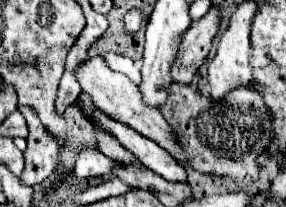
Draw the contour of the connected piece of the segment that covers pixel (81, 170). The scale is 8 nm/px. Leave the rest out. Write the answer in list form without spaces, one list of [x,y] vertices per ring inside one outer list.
[[[83,148],[75,158],[75,176],[91,178],[91,176],[109,176],[113,160],[101,154],[97,148]]]

